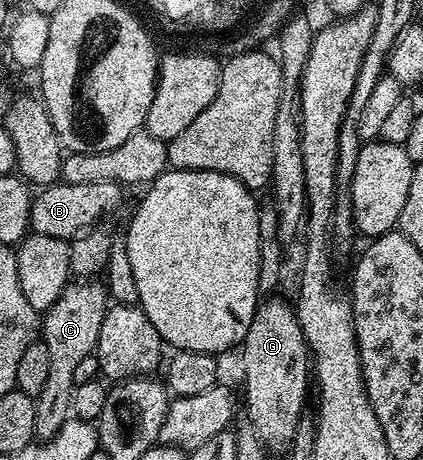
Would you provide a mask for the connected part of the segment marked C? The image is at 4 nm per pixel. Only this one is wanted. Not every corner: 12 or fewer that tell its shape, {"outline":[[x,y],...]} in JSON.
{"outline":[[99,280],[72,281],[41,318],[49,377],[35,436],[72,413],[73,375],[95,353],[109,309]]}

